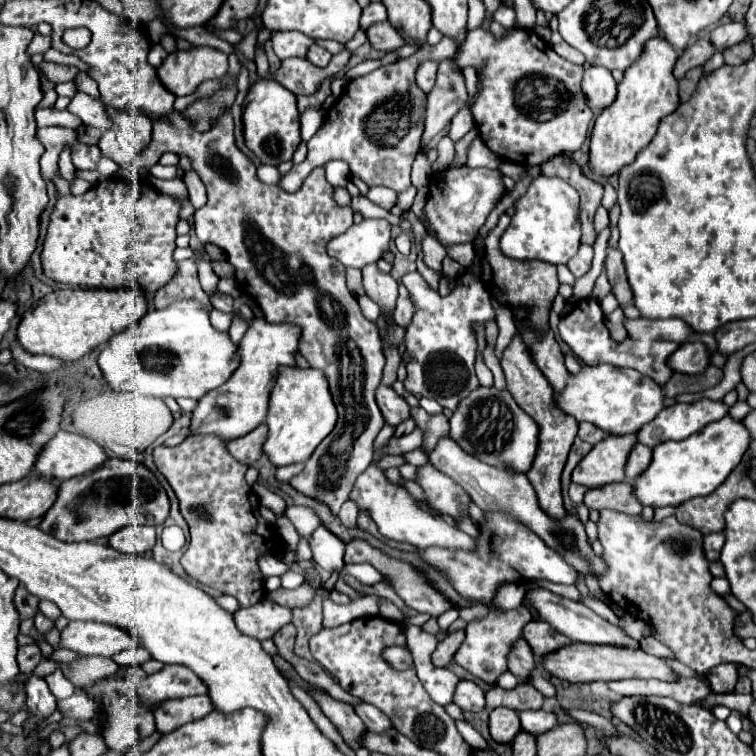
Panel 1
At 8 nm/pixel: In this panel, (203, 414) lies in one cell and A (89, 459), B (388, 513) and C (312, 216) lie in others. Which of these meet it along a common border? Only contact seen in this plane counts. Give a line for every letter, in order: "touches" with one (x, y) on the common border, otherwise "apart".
A: apart
B: apart
C: touches (287, 323)

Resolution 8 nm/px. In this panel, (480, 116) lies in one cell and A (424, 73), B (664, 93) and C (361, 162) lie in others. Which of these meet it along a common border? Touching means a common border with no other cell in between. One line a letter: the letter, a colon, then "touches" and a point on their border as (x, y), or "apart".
A: apart
B: touches (591, 124)
C: touches (455, 51)

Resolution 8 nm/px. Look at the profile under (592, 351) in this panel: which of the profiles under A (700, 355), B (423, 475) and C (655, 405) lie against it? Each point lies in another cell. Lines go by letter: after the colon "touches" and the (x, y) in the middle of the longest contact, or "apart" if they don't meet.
A: touches (668, 358)
B: apart
C: touches (626, 367)

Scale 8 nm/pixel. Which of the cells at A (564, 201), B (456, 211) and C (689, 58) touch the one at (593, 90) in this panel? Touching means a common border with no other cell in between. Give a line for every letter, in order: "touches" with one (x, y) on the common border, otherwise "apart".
A: apart
B: apart
C: apart

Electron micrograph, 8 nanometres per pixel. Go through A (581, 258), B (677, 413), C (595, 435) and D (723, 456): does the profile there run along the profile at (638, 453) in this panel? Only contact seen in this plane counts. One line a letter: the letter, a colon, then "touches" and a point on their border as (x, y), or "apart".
A: apart
B: touches (644, 444)
C: apart
D: touches (646, 468)

